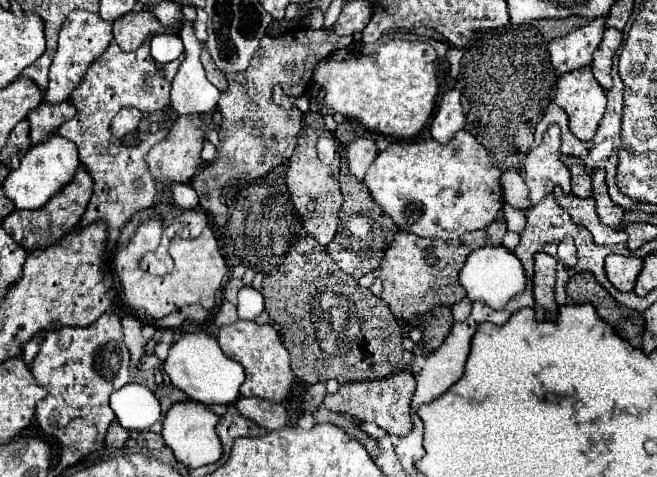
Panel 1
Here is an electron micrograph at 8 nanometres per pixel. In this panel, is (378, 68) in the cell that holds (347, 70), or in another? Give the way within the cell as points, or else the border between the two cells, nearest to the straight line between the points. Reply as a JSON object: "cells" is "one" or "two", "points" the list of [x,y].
{"cells":"one","points":[[362,69]]}

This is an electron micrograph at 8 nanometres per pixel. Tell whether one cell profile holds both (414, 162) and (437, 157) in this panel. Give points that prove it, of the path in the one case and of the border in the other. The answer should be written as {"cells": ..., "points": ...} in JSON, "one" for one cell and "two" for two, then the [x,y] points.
{"cells":"one","points":[[426,162]]}

